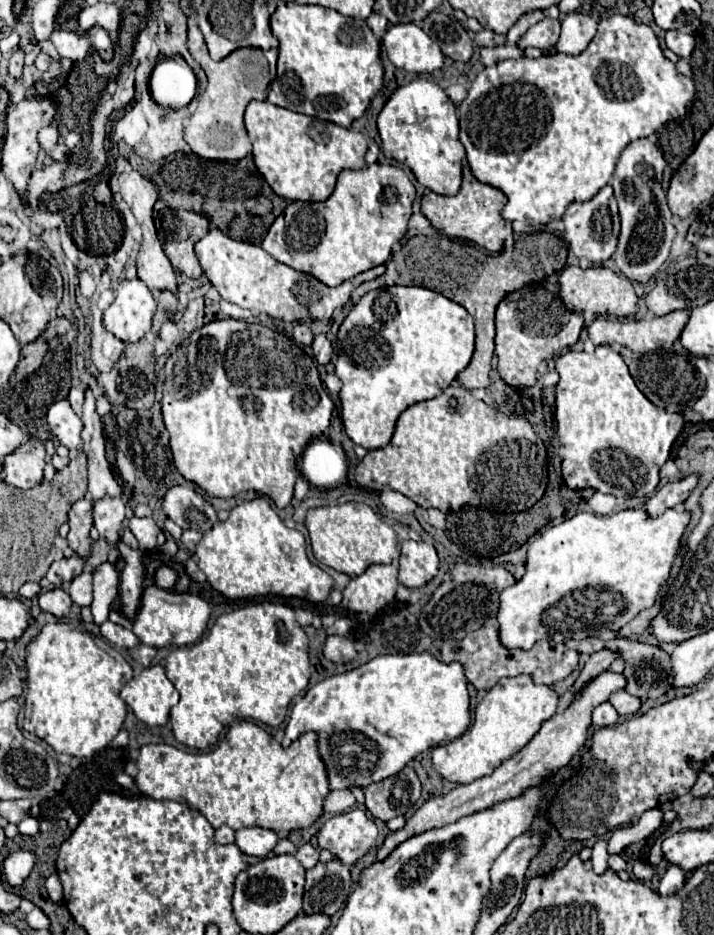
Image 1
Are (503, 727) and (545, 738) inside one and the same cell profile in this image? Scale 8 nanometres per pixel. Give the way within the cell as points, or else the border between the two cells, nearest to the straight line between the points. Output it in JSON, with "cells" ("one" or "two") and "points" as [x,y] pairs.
{"cells":"two","points":[[480,777],[491,775],[506,759],[510,759],[510,757],[519,753],[526,746],[526,743],[538,733],[544,721],[550,719],[557,712]]}

